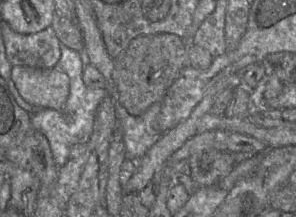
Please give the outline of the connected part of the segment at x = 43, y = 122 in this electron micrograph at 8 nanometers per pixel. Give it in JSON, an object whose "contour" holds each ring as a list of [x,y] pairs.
{"contour":[[[62,45],[61,58],[55,68],[63,71],[70,79],[70,91],[66,103],[60,110],[40,108],[30,115],[32,126],[46,138],[58,167],[67,163],[73,146],[85,144],[90,140],[97,108],[108,94],[105,89],[91,89],[85,85],[82,79],[85,66],[84,63],[82,65],[82,56],[79,52]]]}

